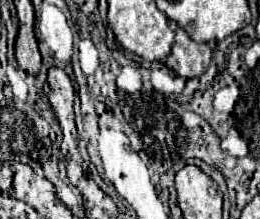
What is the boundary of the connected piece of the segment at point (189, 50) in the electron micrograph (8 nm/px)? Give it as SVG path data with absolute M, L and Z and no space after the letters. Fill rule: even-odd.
M173 25L175 29L175 45L169 53L169 57L165 59L165 65L169 69L173 69L177 75L191 79L191 77L199 77L201 73L205 73L205 69L211 63L211 49L207 43L197 43L193 41L181 27Z

